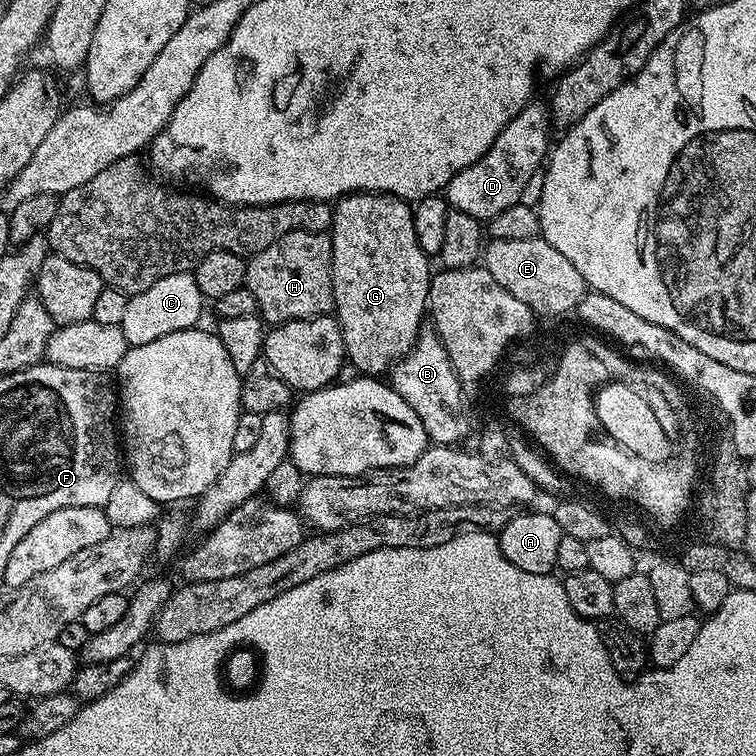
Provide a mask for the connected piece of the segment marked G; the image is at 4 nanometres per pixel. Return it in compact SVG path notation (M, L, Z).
M350 192L348 193L348 195L340 197L340 199L335 201L334 204L334 211L332 214L332 227L330 229L330 235L332 237L332 285L334 286L334 302L336 303L334 315L336 321L340 324L340 329L342 330L342 342L344 343L344 355L346 357L347 363L351 365L351 367L353 364L353 366L357 368L355 371L365 376L375 376L377 378L383 377L385 373L387 373L389 369L391 369L393 364L399 364L400 361L403 360L404 357L412 351L412 347L414 346L416 337L419 336L422 331L422 325L420 325L420 323L422 323L423 320L425 323L426 313L429 311L428 291L430 290L430 286L432 285L434 268L431 268L431 266L428 265L431 264L430 257L424 253L424 251L422 250L422 246L418 246L418 234L414 234L414 218L412 217L412 209L413 205L409 203L409 201L399 200L397 196L391 196L390 194L386 194L385 192Z

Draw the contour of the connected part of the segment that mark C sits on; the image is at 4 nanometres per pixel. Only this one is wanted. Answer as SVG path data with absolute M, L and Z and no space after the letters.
M178 270L166 278L158 278L150 290L129 296L119 326L122 334L126 334L129 345L154 342L154 338L162 338L162 334L174 334L178 330L197 327L201 323L200 315L203 314L204 307L206 301L198 290L195 275L188 270Z

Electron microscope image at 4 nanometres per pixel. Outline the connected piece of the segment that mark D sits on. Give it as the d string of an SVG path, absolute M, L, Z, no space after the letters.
M529 102L507 124L502 134L498 134L494 146L490 146L490 150L486 150L486 154L478 158L478 162L454 174L446 189L446 199L455 211L487 222L502 214L502 210L510 210L510 206L520 203L526 182L530 182L531 176L542 168L550 152L550 112L545 105L543 108L536 103Z

